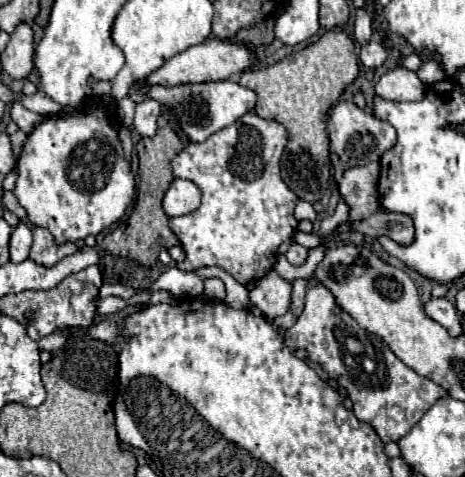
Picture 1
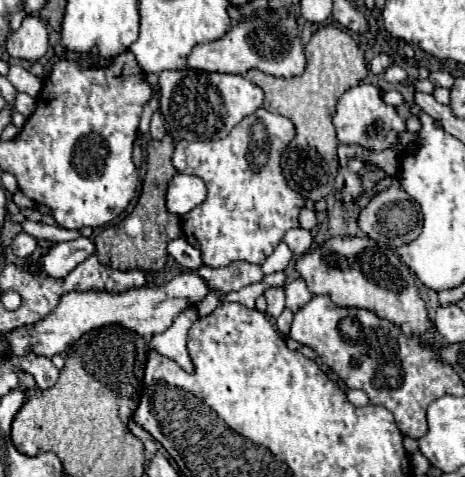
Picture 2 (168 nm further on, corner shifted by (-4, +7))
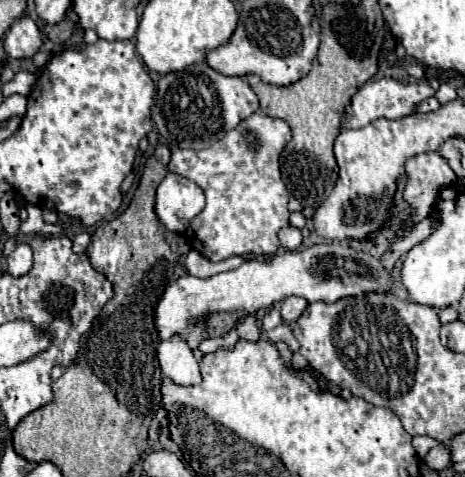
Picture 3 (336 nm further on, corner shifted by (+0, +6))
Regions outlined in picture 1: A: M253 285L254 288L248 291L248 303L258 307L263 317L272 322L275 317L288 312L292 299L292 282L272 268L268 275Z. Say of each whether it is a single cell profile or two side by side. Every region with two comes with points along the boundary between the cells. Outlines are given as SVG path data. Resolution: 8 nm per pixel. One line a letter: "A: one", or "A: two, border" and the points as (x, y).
A: one

